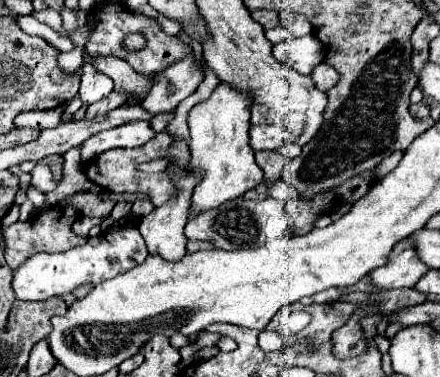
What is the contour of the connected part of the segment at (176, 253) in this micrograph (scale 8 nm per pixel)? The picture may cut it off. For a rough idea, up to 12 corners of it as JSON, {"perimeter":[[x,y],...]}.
{"perimeter":[[190,163],[168,165],[176,193],[140,219],[148,251],[186,255],[184,225],[198,183]]}

